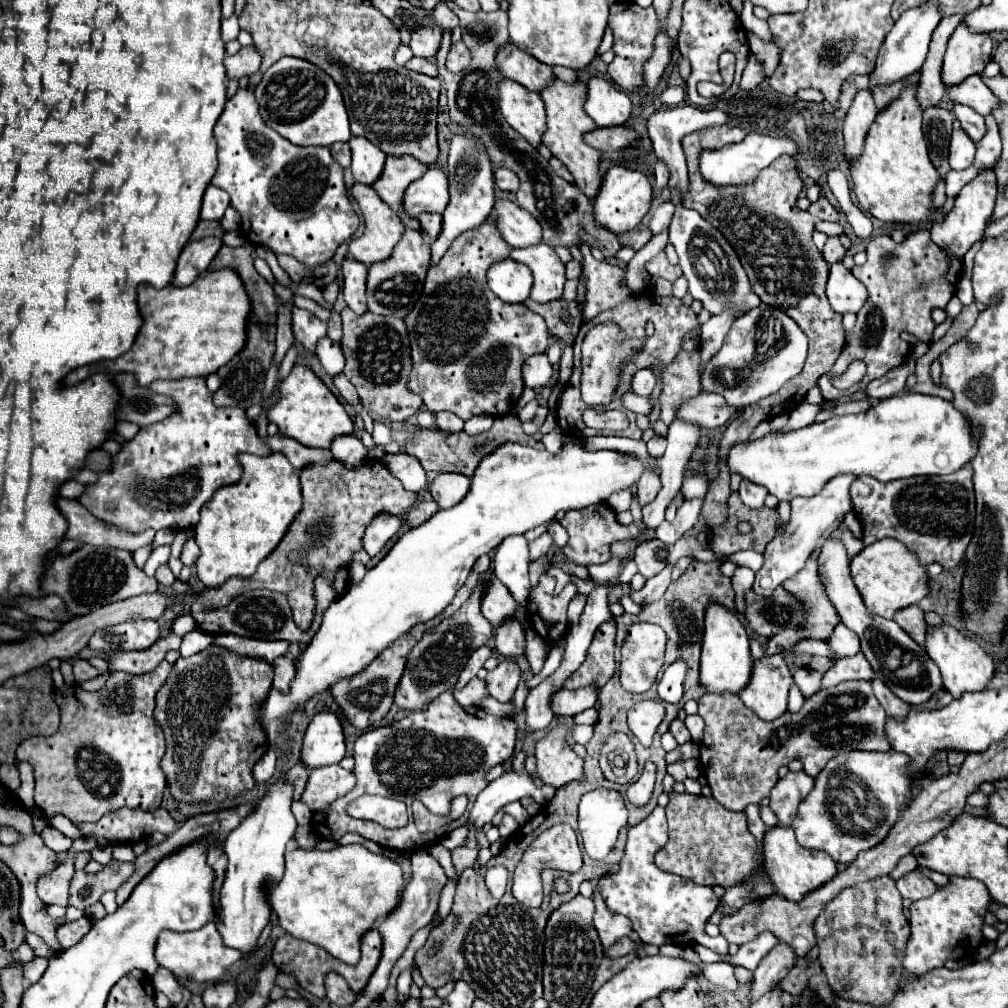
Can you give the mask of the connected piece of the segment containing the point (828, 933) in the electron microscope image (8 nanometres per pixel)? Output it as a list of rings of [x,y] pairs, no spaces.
[[[888,876],[846,888],[834,900],[830,900],[830,904],[824,906],[814,922],[814,932],[820,950],[818,962],[836,996],[870,1006],[888,1006],[894,1000],[896,992],[900,990],[904,974],[902,960],[906,956],[906,944],[910,938],[910,926],[902,910],[902,896],[898,894],[894,880],[890,880]]]

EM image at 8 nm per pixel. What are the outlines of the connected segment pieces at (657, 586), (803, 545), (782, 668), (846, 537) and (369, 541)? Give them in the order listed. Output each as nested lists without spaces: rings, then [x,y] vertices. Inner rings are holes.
[[[668,564],[660,574],[648,578],[644,588],[630,592],[630,598],[634,598],[634,602],[640,606],[648,606],[648,604],[660,600],[660,596],[666,592],[666,588],[670,584],[670,572],[672,572],[672,564]]]
[[[838,476],[832,478],[816,496],[810,498],[794,498],[792,500],[792,514],[790,520],[782,526],[782,532],[776,534],[764,550],[764,566],[756,572],[756,580],[752,590],[758,596],[772,596],[772,592],[786,580],[790,580],[794,574],[798,574],[806,560],[810,558],[810,554],[820,546],[822,542],[822,534],[826,530],[832,528],[832,524],[838,518],[844,518],[850,510],[852,510],[852,502],[850,502],[850,494],[848,488],[854,482],[854,476]]]
[[[762,656],[752,664],[752,676],[738,698],[762,720],[774,720],[788,706],[792,672],[782,656]]]
[[[836,529],[830,536],[844,542],[849,559],[853,558],[860,550],[862,550],[862,548],[864,548],[862,540],[856,539],[848,530]]]
[[[378,514],[378,518],[374,518],[374,522],[370,522],[370,526],[366,528],[364,534],[364,550],[370,556],[376,556],[384,544],[398,534],[402,526],[402,520],[398,516],[392,514]]]

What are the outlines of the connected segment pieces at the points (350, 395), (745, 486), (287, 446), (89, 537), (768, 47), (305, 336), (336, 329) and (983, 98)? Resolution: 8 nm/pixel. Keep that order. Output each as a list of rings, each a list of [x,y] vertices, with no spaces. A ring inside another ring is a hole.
[[[336,374],[334,376],[334,384],[336,384],[336,388],[340,390],[340,394],[344,396],[344,400],[356,410],[356,412],[362,412],[362,402],[360,402],[360,396],[358,396],[358,392],[356,392],[356,388],[344,378],[344,374]]]
[[[742,482],[738,494],[740,494],[740,500],[744,502],[744,506],[748,506],[752,510],[762,510],[768,490],[762,486],[754,486],[754,482]]]
[[[280,432],[276,436],[266,436],[264,442],[270,446],[270,450],[284,452],[284,456],[290,460],[290,464],[296,470],[302,470],[308,464],[326,464],[328,460],[332,460],[332,454],[328,448],[308,448]]]
[[[56,498],[56,506],[60,514],[68,522],[68,530],[64,540],[86,542],[92,546],[108,546],[108,548],[122,548],[122,550],[136,550],[140,546],[148,546],[154,540],[154,530],[146,530],[142,534],[126,534],[116,526],[94,518],[78,500]]]
[[[748,32],[748,40],[750,40],[750,50],[756,52],[756,56],[764,62],[766,76],[770,76],[778,68],[778,62],[780,62],[780,50],[778,50],[778,46],[776,44],[764,44],[752,32]]]
[[[294,306],[292,308],[292,332],[298,344],[314,352],[318,338],[326,336],[326,322],[318,320],[312,312]]]
[[[332,312],[332,318],[328,322],[328,336],[334,342],[340,342],[342,340],[342,320],[340,320],[340,314],[338,312]]]
[[[974,74],[966,78],[962,84],[950,88],[950,100],[966,104],[982,116],[992,114],[992,110],[1002,104],[1000,98],[984,84],[980,74]]]

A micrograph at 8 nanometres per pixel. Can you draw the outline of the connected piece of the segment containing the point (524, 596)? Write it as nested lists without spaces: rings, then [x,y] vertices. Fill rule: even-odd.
[[[510,536],[498,546],[494,558],[494,572],[502,584],[510,590],[516,602],[526,602],[530,594],[528,582],[528,540],[524,536]]]

